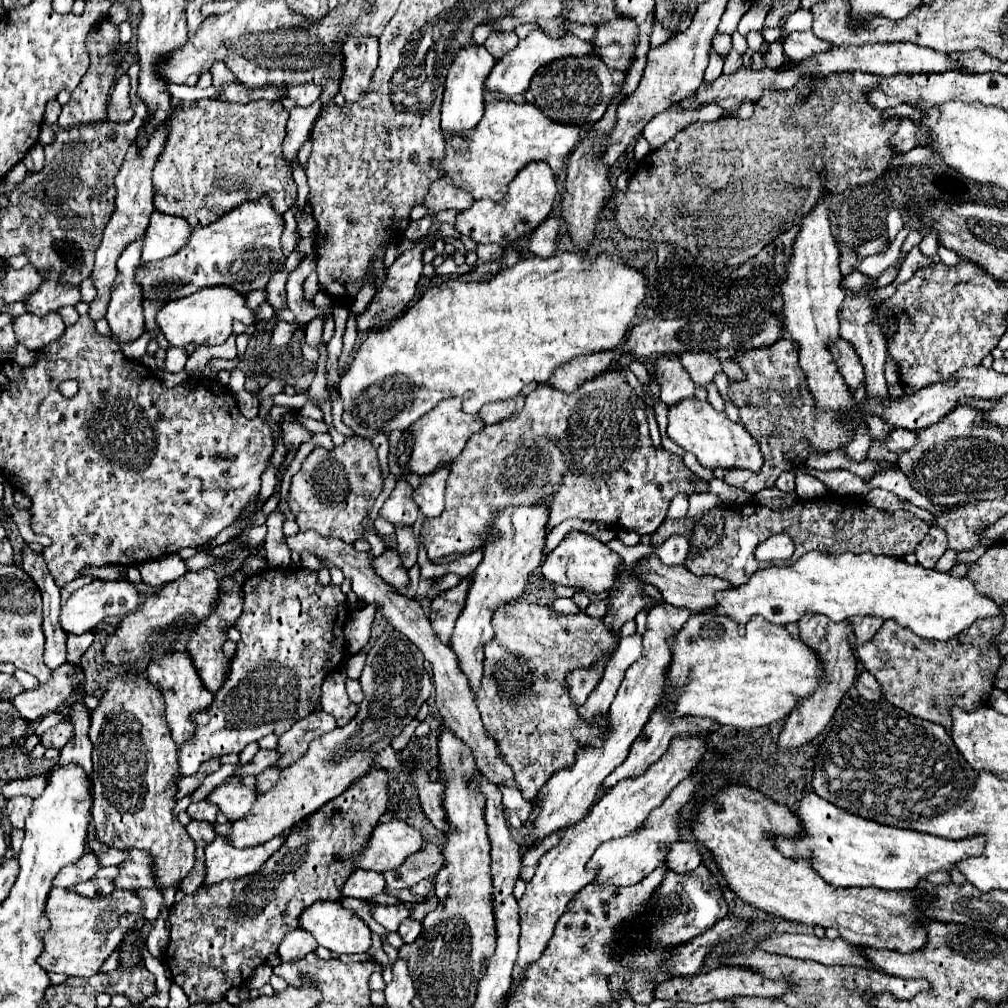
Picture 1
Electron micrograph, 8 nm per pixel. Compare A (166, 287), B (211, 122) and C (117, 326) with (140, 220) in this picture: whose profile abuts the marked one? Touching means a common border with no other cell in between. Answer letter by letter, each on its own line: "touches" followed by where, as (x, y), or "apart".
A: apart
B: touches (154, 166)
C: touches (117, 271)

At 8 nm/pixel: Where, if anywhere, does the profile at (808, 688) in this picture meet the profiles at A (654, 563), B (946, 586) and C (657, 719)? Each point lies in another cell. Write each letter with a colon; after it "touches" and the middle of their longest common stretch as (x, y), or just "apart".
A: touches (701, 611)
B: touches (749, 619)
C: touches (697, 715)

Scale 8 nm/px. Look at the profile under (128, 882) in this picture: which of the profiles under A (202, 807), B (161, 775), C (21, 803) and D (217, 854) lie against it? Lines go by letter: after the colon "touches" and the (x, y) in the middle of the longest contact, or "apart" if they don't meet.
A: apart
B: touches (152, 859)
C: apart
D: apart

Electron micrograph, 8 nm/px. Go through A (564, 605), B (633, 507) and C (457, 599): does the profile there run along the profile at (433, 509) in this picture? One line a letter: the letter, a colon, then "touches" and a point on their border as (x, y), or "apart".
A: apart
B: touches (444, 498)
C: apart

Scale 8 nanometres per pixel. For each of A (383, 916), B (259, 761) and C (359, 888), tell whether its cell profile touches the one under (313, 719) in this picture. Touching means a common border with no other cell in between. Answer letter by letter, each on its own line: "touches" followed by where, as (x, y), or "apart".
A: apart
B: touches (281, 756)
C: apart

